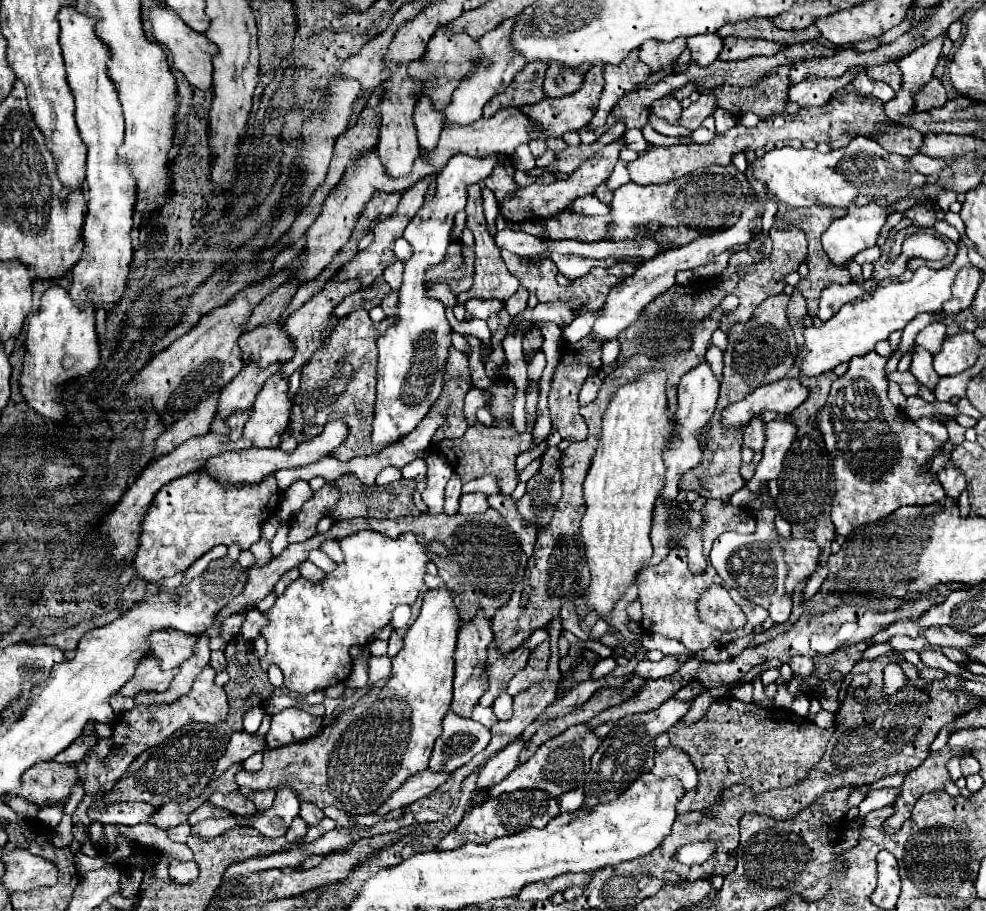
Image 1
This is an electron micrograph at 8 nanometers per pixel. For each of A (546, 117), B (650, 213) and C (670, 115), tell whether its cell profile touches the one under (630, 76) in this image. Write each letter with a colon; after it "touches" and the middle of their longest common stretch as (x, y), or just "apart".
A: touches (600, 95)
B: apart
C: apart

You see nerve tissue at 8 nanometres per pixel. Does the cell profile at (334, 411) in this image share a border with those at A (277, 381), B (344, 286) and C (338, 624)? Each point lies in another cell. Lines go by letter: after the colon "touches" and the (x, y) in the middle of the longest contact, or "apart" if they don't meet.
A: touches (290, 416)
B: touches (322, 344)
C: apart

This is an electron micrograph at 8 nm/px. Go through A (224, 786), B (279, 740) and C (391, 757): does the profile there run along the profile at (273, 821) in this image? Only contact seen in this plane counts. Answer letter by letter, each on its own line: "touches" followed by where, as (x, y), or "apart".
A: apart
B: apart
C: touches (293, 790)

